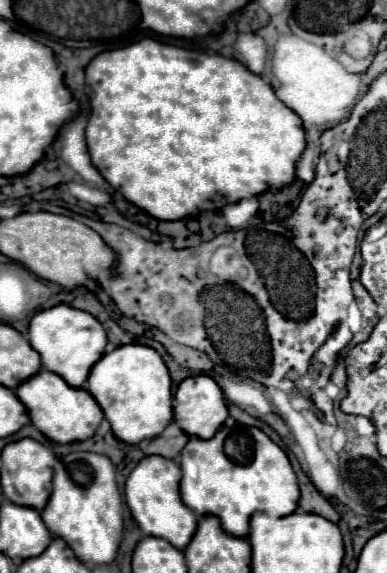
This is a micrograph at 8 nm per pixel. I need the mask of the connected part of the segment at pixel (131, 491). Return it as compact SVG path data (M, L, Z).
M148 456L138 462L138 466L130 472L126 480L126 502L128 508L138 522L140 530L146 536L162 536L174 548L184 550L186 544L190 544L190 536L194 536L194 528L198 524L196 514L182 502L178 484L180 484L180 468L174 460L162 458L162 456Z

